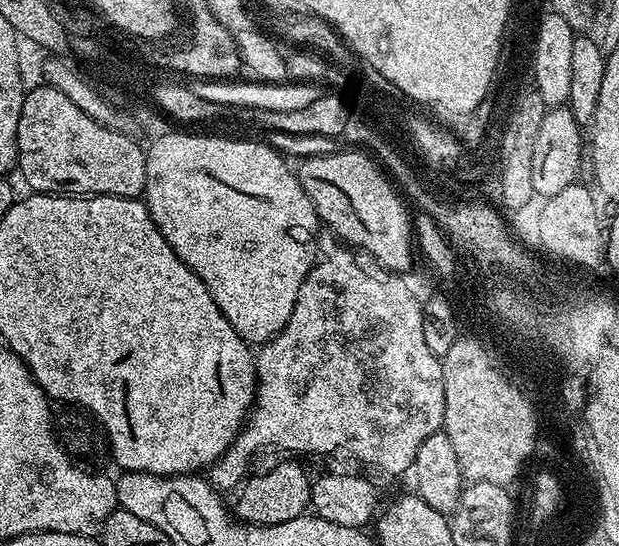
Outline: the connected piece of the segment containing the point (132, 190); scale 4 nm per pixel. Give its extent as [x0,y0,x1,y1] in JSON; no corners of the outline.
[17,83,147,197]

